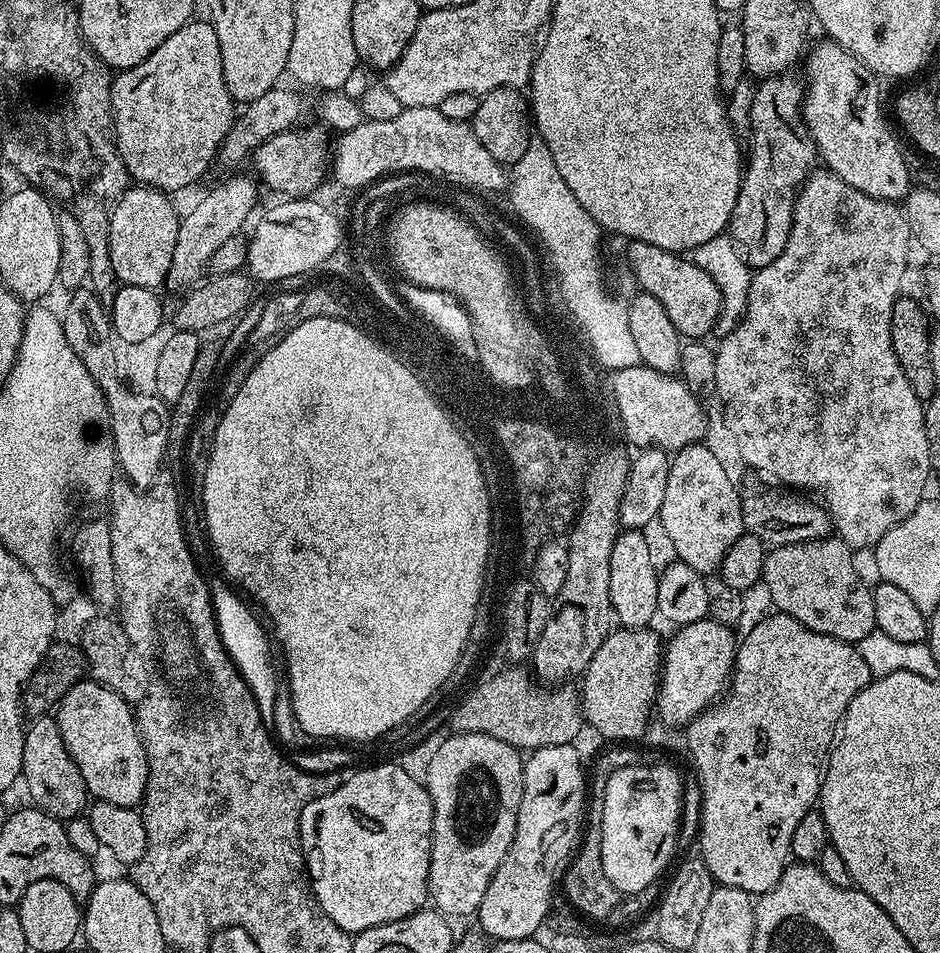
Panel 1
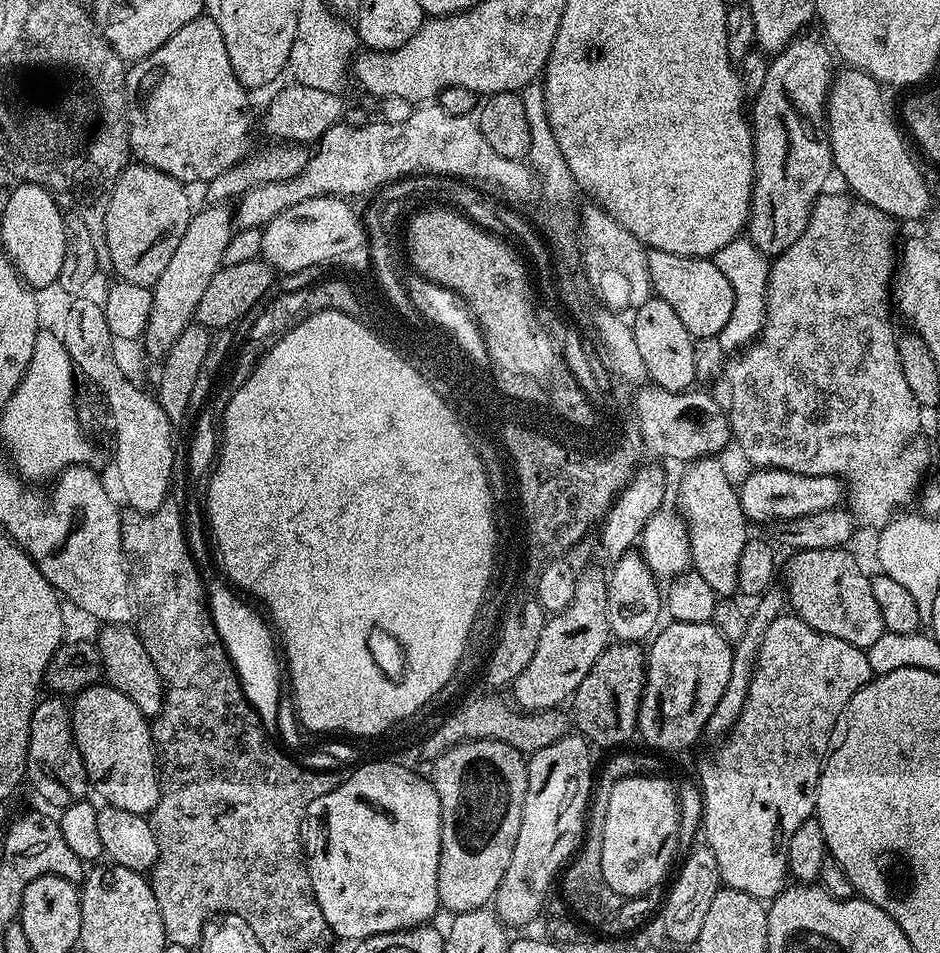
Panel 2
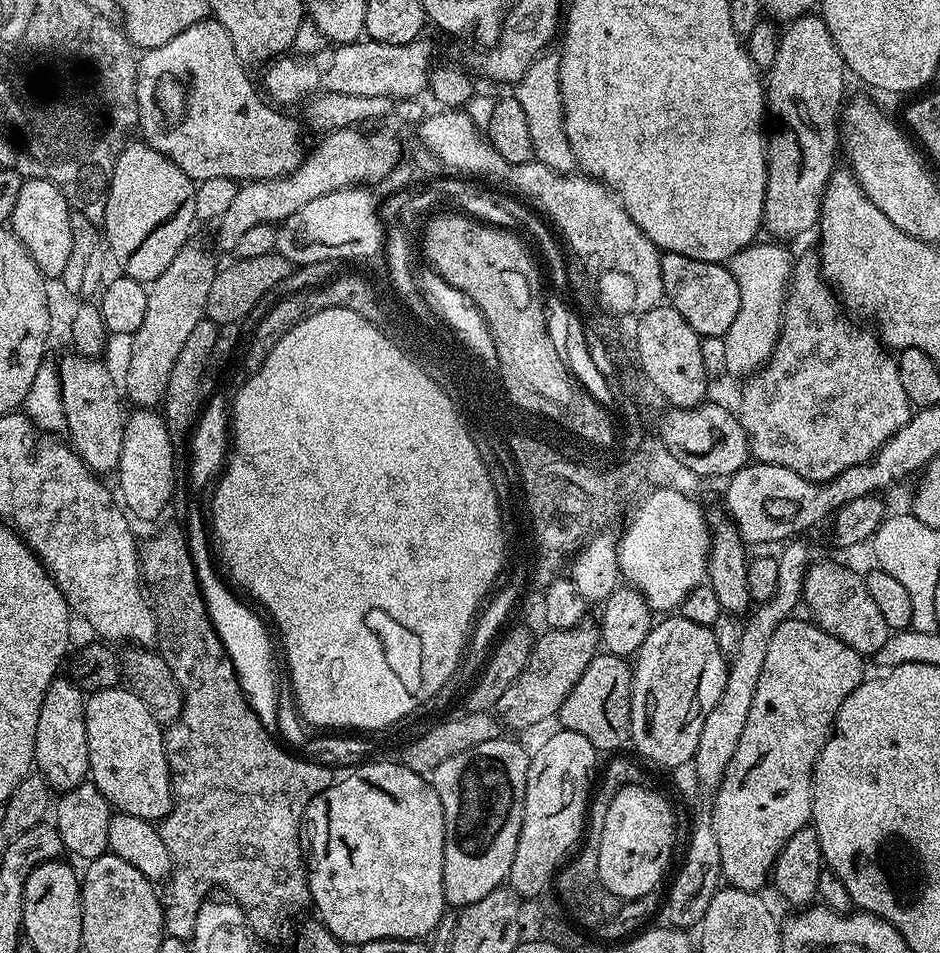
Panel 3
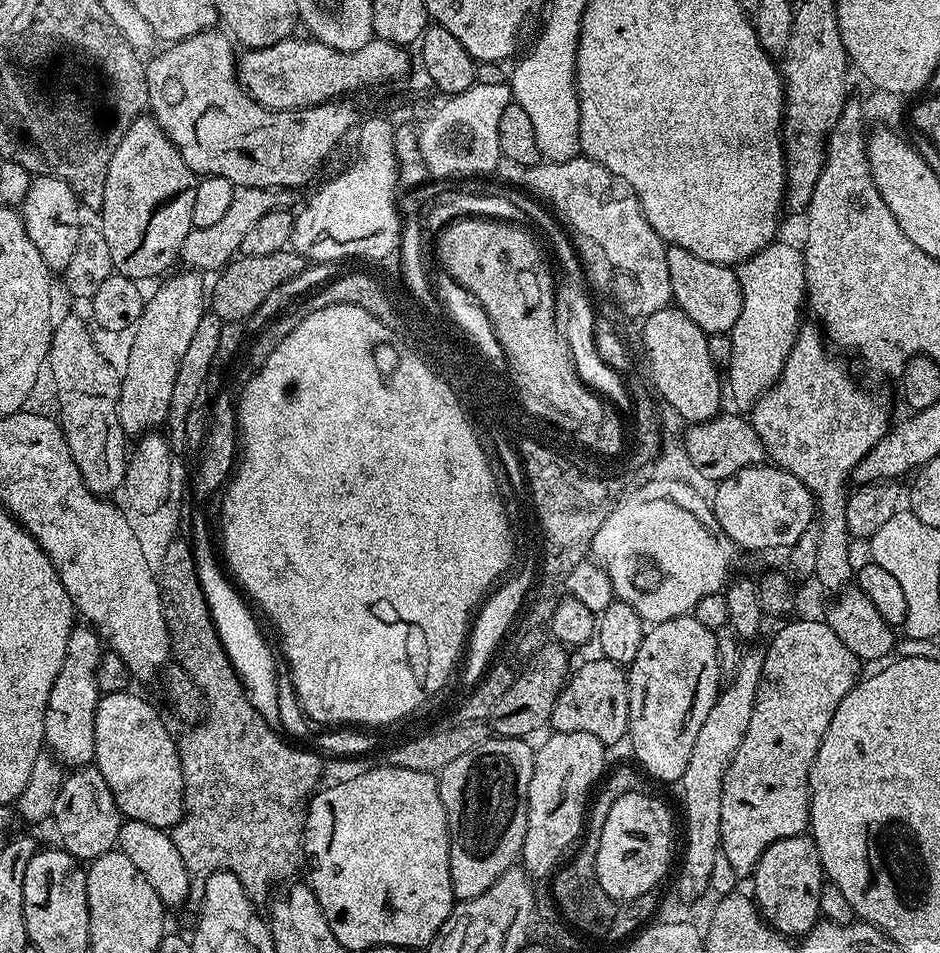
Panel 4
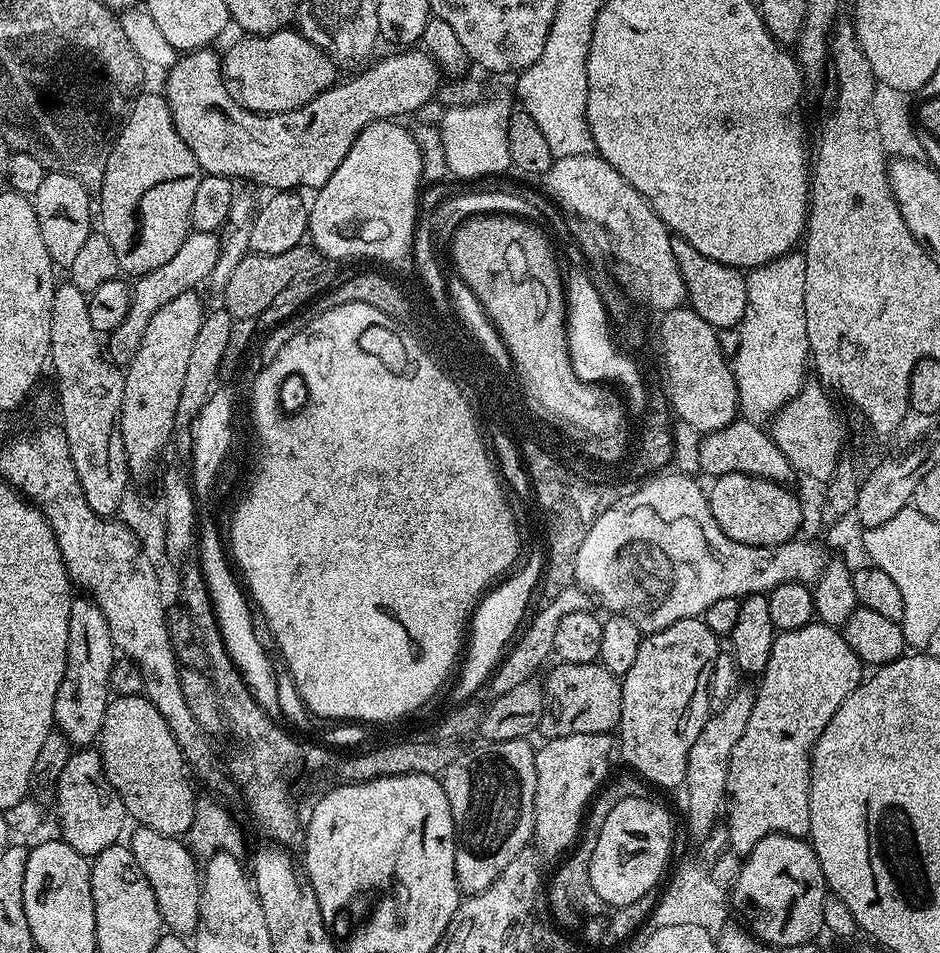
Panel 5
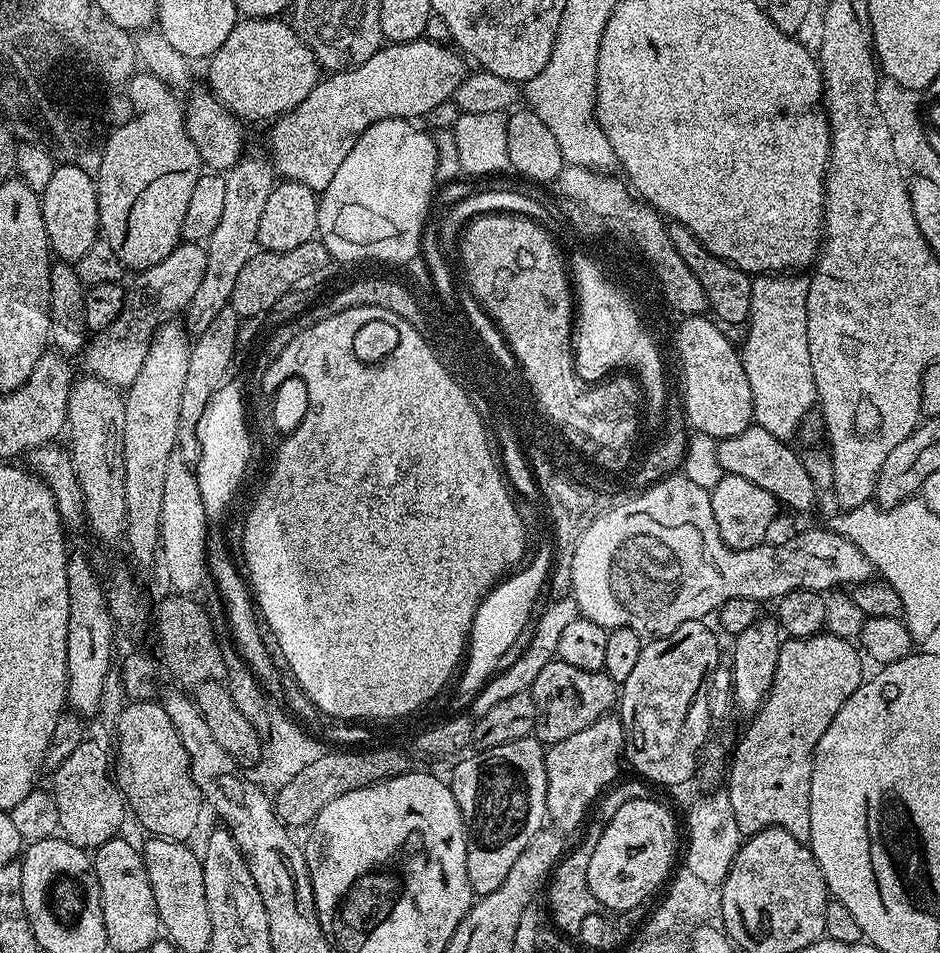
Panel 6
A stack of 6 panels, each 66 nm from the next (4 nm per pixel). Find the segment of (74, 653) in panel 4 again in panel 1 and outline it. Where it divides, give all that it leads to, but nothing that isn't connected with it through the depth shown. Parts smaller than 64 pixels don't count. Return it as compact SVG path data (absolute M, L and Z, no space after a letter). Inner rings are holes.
M51 715L35 717L27 725L22 750L22 784L28 787L35 807L65 822L75 820L90 803L82 770L78 770L74 758L70 758L66 742L62 742L62 734Z

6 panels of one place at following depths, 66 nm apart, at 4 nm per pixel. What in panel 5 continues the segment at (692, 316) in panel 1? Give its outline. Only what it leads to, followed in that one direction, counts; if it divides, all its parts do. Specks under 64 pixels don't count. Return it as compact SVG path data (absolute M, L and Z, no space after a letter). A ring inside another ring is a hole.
M673 235L670 250L674 250L678 270L682 270L682 282L686 282L687 303L690 307L706 322L710 322L712 328L737 327L746 314L745 273L722 262L714 262L714 258L706 258L706 254L694 250L690 242L686 242L678 235Z

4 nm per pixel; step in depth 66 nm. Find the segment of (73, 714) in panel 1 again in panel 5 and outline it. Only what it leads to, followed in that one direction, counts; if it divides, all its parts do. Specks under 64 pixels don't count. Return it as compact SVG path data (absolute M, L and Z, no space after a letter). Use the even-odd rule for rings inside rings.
M116 696L109 703L98 737L98 751L110 786L122 798L125 813L131 819L133 816L139 827L177 838L187 834L198 803L192 793L190 769L166 718L154 710L147 696Z

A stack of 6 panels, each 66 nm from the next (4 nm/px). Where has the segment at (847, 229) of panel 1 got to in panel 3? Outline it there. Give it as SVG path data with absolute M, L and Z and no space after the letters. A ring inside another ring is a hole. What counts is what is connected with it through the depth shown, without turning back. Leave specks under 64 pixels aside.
M815 255L804 256L801 260L799 257L792 270L792 282L788 286L788 297L784 300L784 320L780 324L780 337L774 346L772 356L757 372L752 373L743 381L744 389L740 392L738 415L742 422L742 430L746 430L749 453L759 463L786 466L786 470L794 470L794 474L802 474L802 478L823 482L842 474L842 470L846 470L850 466L866 462L900 428L896 424L896 420L898 420L898 398L882 396L882 350L885 347L879 335L871 327L868 327L869 329L859 328L855 324L855 322L857 323L855 319L852 319L852 321L847 320L847 318L852 319L846 315L837 293L829 288L827 280L820 274L819 259ZM880 404L882 404L882 410L884 410L884 404L886 404L886 408L890 408L890 414L884 414L884 412L880 414Z

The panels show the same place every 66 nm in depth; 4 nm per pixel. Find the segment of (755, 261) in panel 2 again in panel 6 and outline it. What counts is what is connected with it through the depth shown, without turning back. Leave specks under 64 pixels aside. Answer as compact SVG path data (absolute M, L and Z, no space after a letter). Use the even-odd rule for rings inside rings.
M760 274L752 281L750 314L747 318L748 337L742 345L740 361L750 382L754 398L752 418L755 427L770 430L774 438L788 442L800 428L804 415L817 403L814 370L810 370L810 346L806 342L806 294L808 276L804 274Z

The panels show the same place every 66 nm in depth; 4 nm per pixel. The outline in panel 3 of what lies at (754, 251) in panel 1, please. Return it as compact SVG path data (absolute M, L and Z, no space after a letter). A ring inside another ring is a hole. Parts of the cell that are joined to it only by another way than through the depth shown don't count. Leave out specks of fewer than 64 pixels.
M805 14L797 16L795 20L787 25L788 29L780 32L780 41L778 42L778 54L774 54L774 62L766 69L766 116L770 121L770 127L766 132L768 142L768 173L766 174L766 198L764 199L764 223L762 225L765 233L769 232L769 237L777 241L787 241L787 236L800 236L803 232L808 232L817 227L820 219L820 200L824 197L824 188L828 184L833 172L837 171L836 152L838 156L838 121L842 116L842 105L845 103L844 96L844 76L846 69L844 59L826 26L826 22L819 14Z

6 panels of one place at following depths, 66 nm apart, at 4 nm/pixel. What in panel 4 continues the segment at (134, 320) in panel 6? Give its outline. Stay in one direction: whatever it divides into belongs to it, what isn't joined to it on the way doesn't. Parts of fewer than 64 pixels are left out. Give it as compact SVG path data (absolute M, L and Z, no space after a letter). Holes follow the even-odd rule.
M236 188L232 193L230 210L226 210L226 215L219 222L214 222L214 226L192 227L190 234L186 234L179 259L185 260L189 269L204 274L208 274L211 268L223 269L239 253L242 234L246 234L246 230L250 230L250 226L254 226L262 214L273 212L276 208L291 209L292 196L293 193L286 188Z

